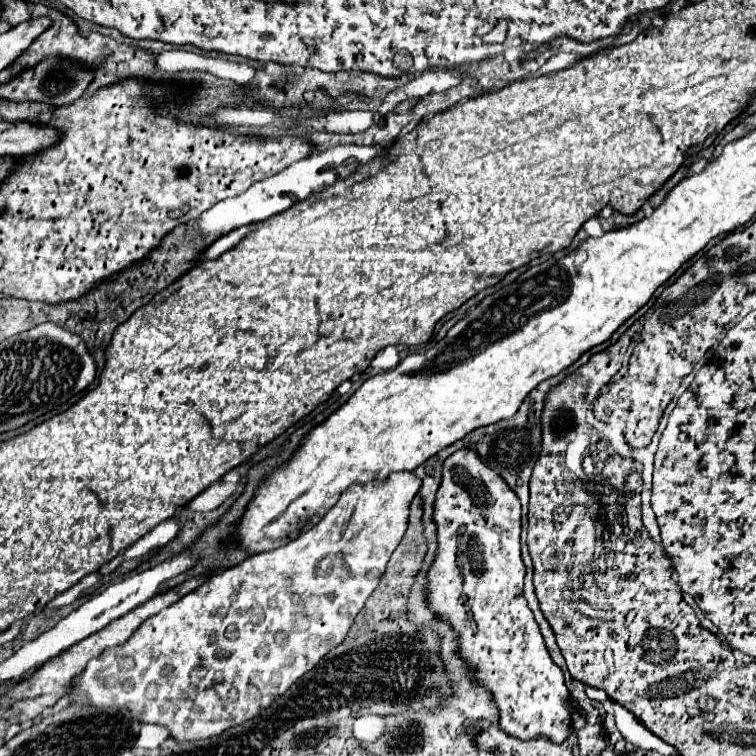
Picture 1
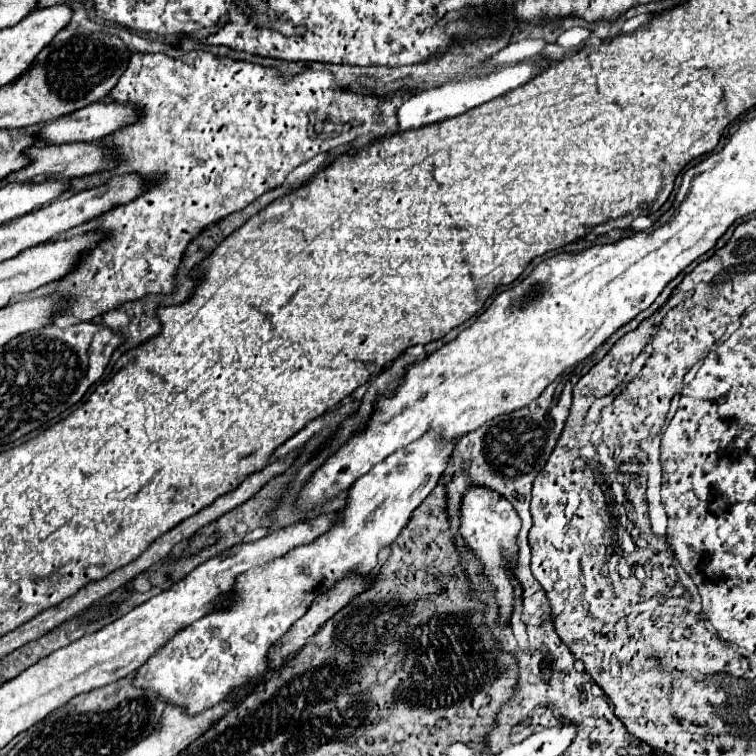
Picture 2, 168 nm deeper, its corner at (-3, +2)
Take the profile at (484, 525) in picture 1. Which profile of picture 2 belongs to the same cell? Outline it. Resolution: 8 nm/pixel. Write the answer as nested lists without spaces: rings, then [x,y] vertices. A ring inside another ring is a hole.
[[[470,483],[466,493],[462,495],[460,503],[460,535],[466,543],[466,549],[472,551],[482,565],[482,571],[488,579],[488,583],[496,589],[494,597],[498,603],[498,623],[502,627],[508,625],[514,609],[516,609],[516,565],[518,565],[518,533],[520,533],[522,521],[514,509],[514,505],[500,495],[498,491],[486,487],[486,485],[476,485]]]

